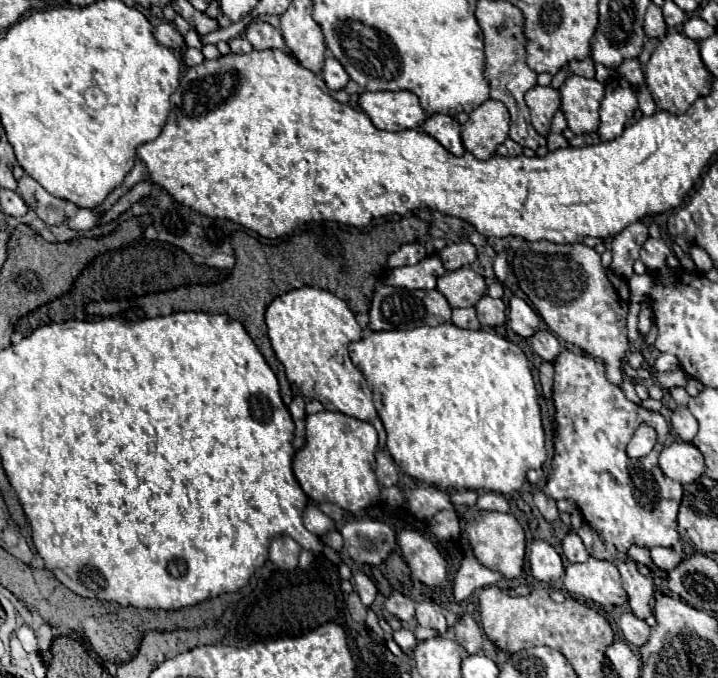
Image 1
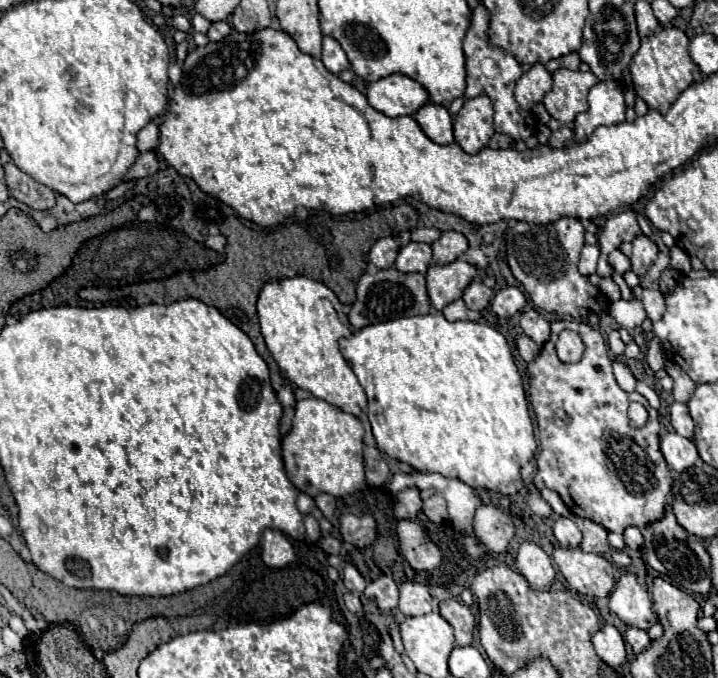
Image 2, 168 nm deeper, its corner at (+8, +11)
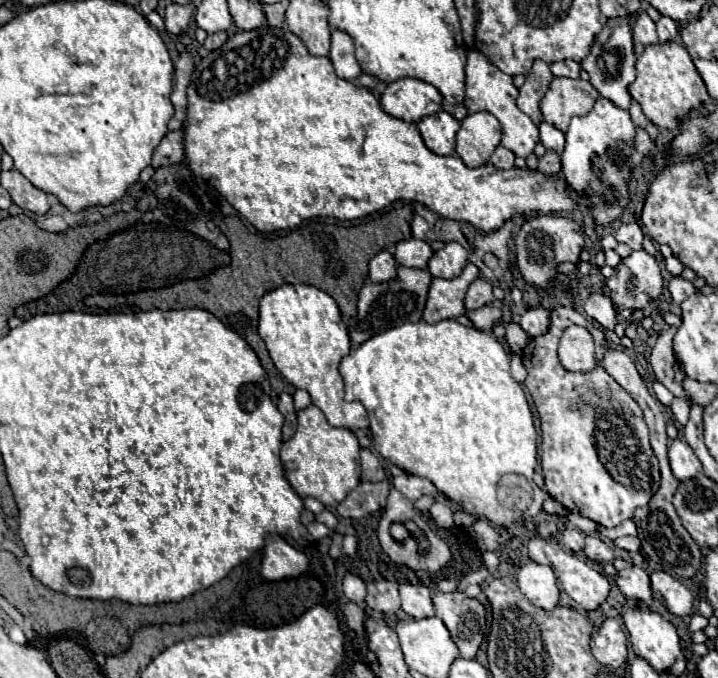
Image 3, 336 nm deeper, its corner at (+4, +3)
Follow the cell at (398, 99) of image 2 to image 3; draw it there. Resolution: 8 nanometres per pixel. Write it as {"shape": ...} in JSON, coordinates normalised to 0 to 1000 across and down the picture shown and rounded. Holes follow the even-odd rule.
{"shape":[[[557,115],[538,127],[529,153],[538,168],[582,183],[591,171],[607,168],[616,159],[616,139],[588,118]]]}

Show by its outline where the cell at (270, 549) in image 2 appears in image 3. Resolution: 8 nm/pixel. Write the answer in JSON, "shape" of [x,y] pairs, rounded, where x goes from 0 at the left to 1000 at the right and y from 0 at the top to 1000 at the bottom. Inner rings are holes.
{"shape":[[[390,788],[370,791],[370,808],[365,823],[365,850],[370,855],[412,853],[429,838],[423,814],[404,805]]]}

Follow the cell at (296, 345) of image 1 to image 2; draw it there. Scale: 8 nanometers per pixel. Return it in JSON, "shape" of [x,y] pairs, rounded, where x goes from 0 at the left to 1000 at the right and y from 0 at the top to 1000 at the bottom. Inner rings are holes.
{"shape":[[[426,407],[373,416],[359,437],[359,469],[368,504],[401,560],[476,608],[499,614],[510,602],[510,581],[471,516],[471,501],[490,496],[490,481],[454,419]]]}

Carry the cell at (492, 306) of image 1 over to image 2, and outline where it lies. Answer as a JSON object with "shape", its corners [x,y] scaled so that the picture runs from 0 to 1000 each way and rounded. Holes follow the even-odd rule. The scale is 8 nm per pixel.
{"shape":[[[657,413],[657,416],[652,419],[652,425],[646,428],[643,442],[649,445],[649,451],[652,451],[655,457],[671,460],[671,457],[682,448],[685,437],[688,437],[688,428],[682,428],[680,422],[674,422],[674,419],[666,416],[666,413]]]}

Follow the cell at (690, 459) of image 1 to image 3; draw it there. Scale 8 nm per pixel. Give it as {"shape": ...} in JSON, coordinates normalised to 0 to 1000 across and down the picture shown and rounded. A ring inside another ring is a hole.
{"shape":[[[942,646],[933,655],[933,661],[930,661],[930,678],[933,678],[933,690],[936,690],[936,696],[939,696],[939,702],[944,708],[967,705],[969,696],[978,690],[978,684],[969,676],[967,664],[950,646]]]}

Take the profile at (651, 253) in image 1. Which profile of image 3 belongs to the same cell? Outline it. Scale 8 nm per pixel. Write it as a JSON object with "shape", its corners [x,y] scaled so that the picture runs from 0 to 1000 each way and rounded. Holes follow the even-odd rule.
{"shape":[[[889,369],[889,372],[880,372],[875,381],[869,381],[861,395],[858,395],[858,407],[847,410],[844,413],[844,422],[841,428],[852,437],[852,445],[858,454],[864,454],[864,460],[858,463],[858,484],[855,490],[861,496],[869,496],[869,478],[866,472],[877,463],[877,457],[883,454],[900,454],[908,442],[914,442],[922,431],[922,404],[919,404],[919,392],[914,386],[914,381],[908,375],[903,375],[900,369]]]}

